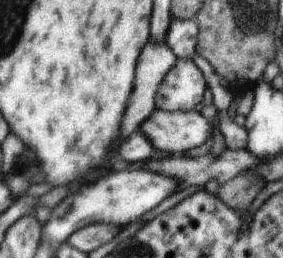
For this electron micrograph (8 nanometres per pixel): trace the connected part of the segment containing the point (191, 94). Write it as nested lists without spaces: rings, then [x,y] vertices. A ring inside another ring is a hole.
[[[176,58],[155,92],[156,109],[166,112],[194,109],[205,91],[201,72],[192,59]]]

